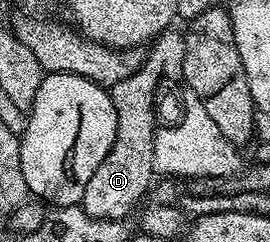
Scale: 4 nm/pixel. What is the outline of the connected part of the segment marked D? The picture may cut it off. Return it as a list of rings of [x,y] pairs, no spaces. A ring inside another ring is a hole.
[[[170,27],[165,32],[157,34],[151,45],[153,50],[144,54],[141,66],[131,75],[127,75],[127,79],[123,79],[111,87],[115,119],[117,120],[115,143],[107,155],[107,159],[103,159],[103,163],[99,163],[99,167],[95,167],[95,171],[91,175],[91,183],[87,183],[87,191],[83,191],[83,199],[80,206],[87,215],[99,217],[107,221],[120,221],[128,218],[127,215],[132,211],[133,204],[148,191],[149,184],[152,183],[153,177],[155,178],[153,144],[155,143],[159,122],[157,122],[157,113],[153,110],[153,100],[157,97],[157,84],[160,83],[161,76],[172,65],[173,68],[180,66],[185,54],[184,36],[180,32],[176,33],[175,30],[176,28]]]

